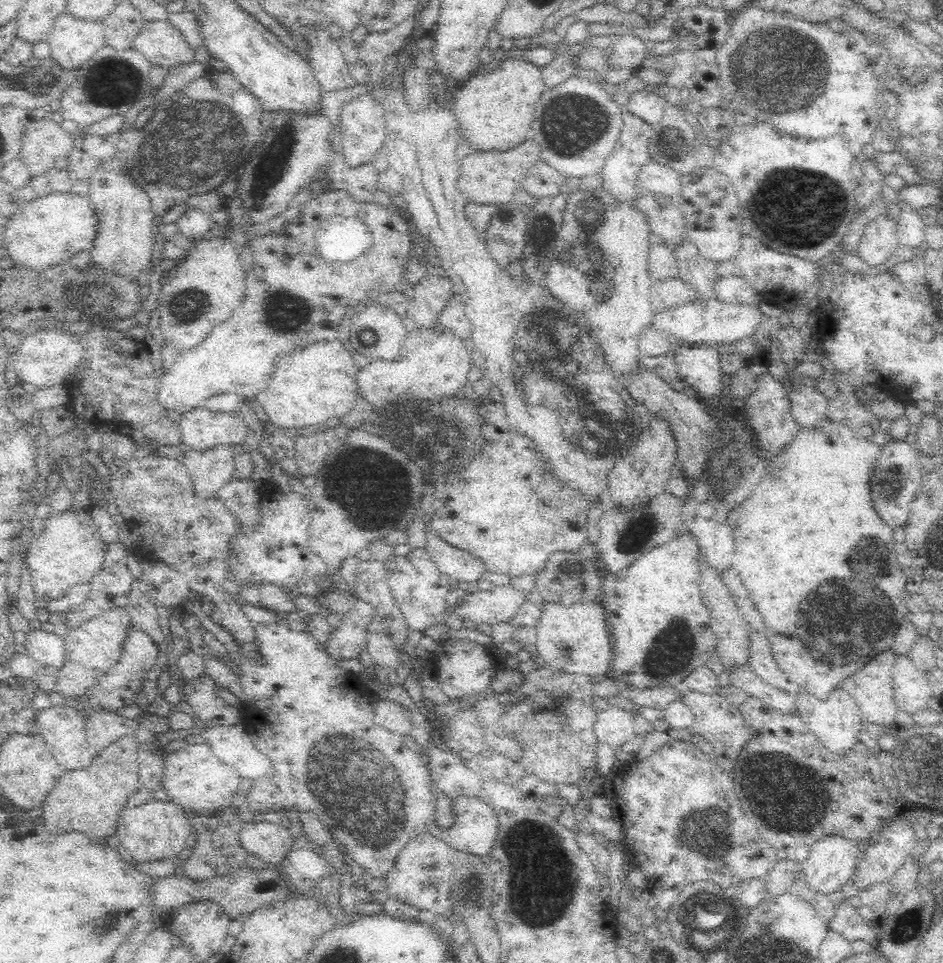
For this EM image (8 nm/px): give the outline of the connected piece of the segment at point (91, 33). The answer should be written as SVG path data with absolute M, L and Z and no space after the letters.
M62 12L56 18L54 32L50 34L52 56L62 71L78 69L98 48L104 46L105 31L102 22L80 20Z

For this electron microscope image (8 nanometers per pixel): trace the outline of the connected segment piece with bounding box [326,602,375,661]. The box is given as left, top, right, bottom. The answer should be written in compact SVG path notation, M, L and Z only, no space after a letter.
M362 603L360 616L342 616L336 630L332 631L332 638L328 638L328 654L336 660L356 660L366 650L366 626L375 614L374 607Z

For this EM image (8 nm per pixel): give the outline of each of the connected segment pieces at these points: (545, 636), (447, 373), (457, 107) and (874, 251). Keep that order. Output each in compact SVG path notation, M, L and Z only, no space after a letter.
M575 603L570 608L558 606L558 604L546 604L544 616L540 618L538 626L538 650L543 665L551 667L554 671L566 674L590 676L594 681L603 678L596 676L608 676L612 667L612 642L608 634L606 624L606 612L599 603Z
M416 328L408 332L400 358L396 362L384 362L384 360L372 362L368 368L356 374L358 378L356 383L360 386L358 392L364 394L366 400L374 402L378 408L382 408L382 400L386 406L386 402L392 402L396 398L402 403L404 400L412 399L412 396L434 400L450 396L460 388L464 388L464 384L469 380L470 368L477 362L479 359L473 353L469 342L464 344L462 338L458 338L456 334L438 332L434 328Z
M520 59L508 60L485 74L473 74L455 90L455 100L451 104L462 128L460 134L466 138L468 148L474 148L478 152L506 152L520 146L530 132L536 103L544 91L540 68Z
M879 219L865 225L856 254L867 264L890 264L892 252L898 242L896 227L888 220Z

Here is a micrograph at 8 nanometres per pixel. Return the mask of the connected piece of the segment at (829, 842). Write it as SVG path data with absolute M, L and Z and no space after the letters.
M826 836L824 840L815 844L816 846L809 850L808 864L800 864L804 866L806 884L812 892L820 892L824 896L828 896L832 892L839 892L844 885L851 883L854 877L861 847L840 836Z

